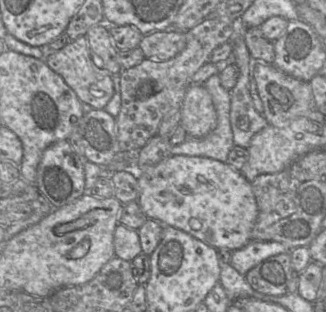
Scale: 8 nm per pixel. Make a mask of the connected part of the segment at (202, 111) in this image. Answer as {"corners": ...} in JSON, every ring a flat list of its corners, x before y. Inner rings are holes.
{"corners":[[191,85,181,106,180,124,190,138,203,138,217,125,211,95,203,85]]}

